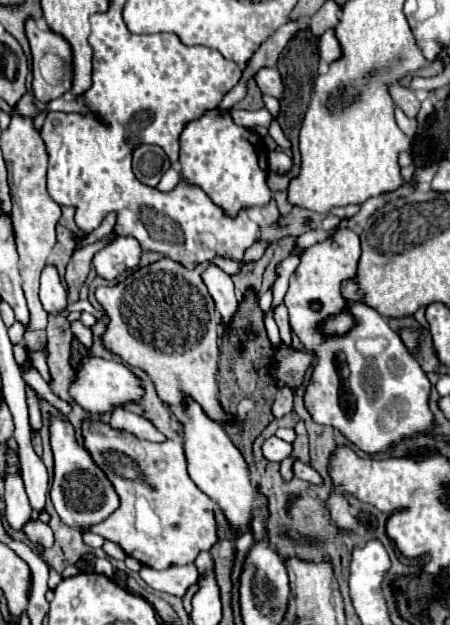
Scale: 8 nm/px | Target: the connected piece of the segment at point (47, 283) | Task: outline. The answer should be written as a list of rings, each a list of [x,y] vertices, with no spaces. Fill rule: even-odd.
[[[45,266],[43,274],[41,274],[39,298],[41,298],[41,304],[47,314],[61,314],[67,308],[69,298],[67,298],[67,292],[59,280],[55,266]]]

